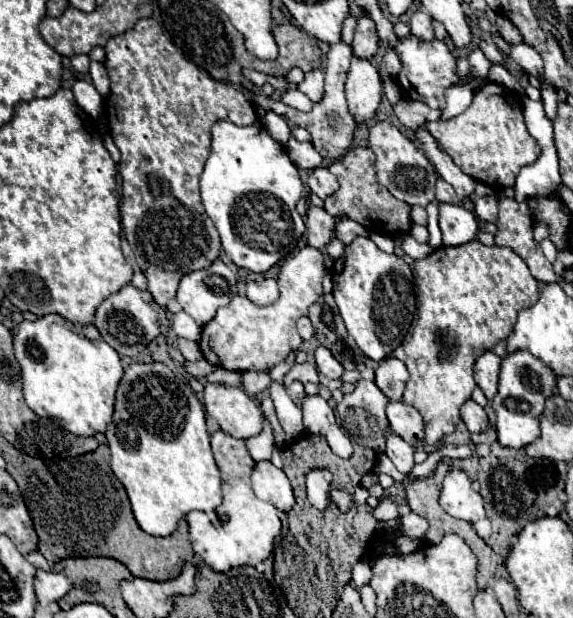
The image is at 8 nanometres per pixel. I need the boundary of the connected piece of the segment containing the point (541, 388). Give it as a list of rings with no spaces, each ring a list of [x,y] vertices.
[[[511,352],[501,360],[499,372],[499,392],[491,400],[491,406],[497,414],[497,440],[507,448],[525,448],[527,444],[539,438],[539,418],[543,414],[545,402],[551,396],[557,396],[557,376],[531,352]]]

